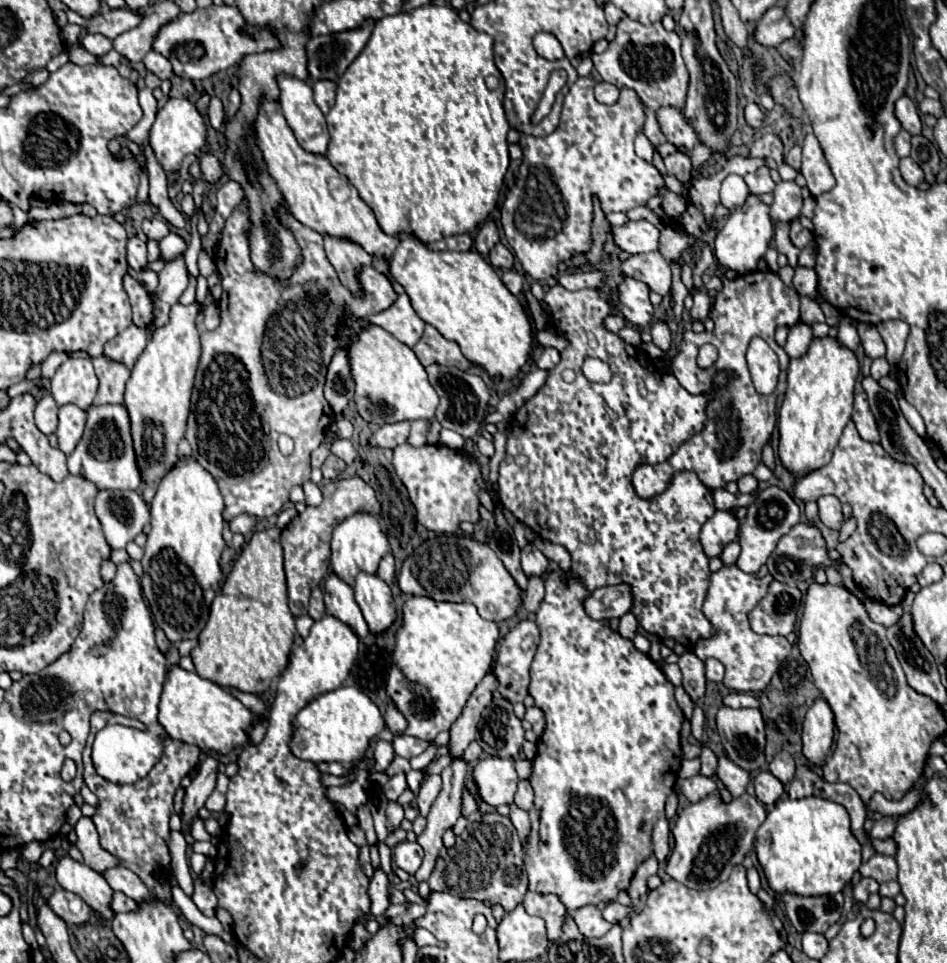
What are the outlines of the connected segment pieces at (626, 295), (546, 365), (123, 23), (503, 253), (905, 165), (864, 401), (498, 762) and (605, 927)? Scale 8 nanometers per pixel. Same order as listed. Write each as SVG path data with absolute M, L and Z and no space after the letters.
M624 277L624 283L618 287L620 289L620 307L626 317L636 327L646 327L652 323L652 303L648 299L650 289L636 279Z
M544 349L540 359L536 361L536 367L550 371L550 369L554 369L558 365L558 361L560 361L560 355L558 355L556 349Z
M110 9L106 13L98 13L88 19L84 27L88 33L100 33L108 39L116 39L120 33L134 29L140 23L140 15L130 9Z
M498 243L498 245L490 251L490 263L492 263L494 267L500 267L500 269L510 269L510 267L514 265L514 257L512 257L512 253L510 253L502 243Z
M902 157L900 159L900 173L902 173L902 179L908 183L908 185L918 185L924 181L924 173L922 169L918 167L916 161L912 161L912 157Z
M860 391L854 399L852 421L864 441L878 441L878 427L876 427L876 421L872 417L870 409L868 409L868 397L864 391Z
M484 757L472 771L474 783L478 787L478 795L484 803L498 807L514 801L518 775L514 771L512 759L500 757Z
M584 905L580 909L574 911L574 921L580 929L580 933L586 937L586 939L592 939L592 937L602 937L610 931L610 923L604 921L602 917L602 911L596 907L596 905Z

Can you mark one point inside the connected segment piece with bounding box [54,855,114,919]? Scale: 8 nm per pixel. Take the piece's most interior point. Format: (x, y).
(73, 876)

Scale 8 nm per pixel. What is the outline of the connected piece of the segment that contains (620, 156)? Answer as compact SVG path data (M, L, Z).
M580 77L564 97L560 125L546 137L520 135L520 147L524 153L520 175L516 185L506 195L502 205L502 229L510 249L520 261L522 269L536 281L550 281L556 275L556 265L568 261L568 253L584 253L590 249L590 225L592 225L592 195L600 199L602 211L628 211L656 195L656 189L664 185L660 171L634 153L634 137L644 125L644 107L634 91L622 89L616 105L602 105L594 97L594 79Z

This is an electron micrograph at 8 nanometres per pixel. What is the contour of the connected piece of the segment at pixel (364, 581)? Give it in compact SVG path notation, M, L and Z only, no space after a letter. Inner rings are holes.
M360 571L354 581L354 593L370 631L376 635L386 631L396 619L396 607L390 587L378 575Z

